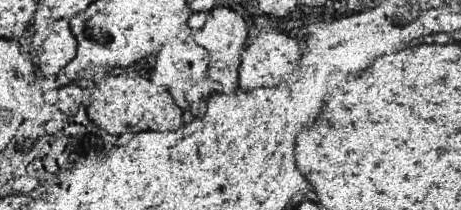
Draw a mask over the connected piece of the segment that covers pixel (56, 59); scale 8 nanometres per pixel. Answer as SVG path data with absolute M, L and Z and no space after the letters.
M59 19L53 25L51 35L37 49L37 59L39 59L41 71L49 77L57 75L75 57L75 51L77 51L77 41L75 41L73 33L69 31L67 21Z

